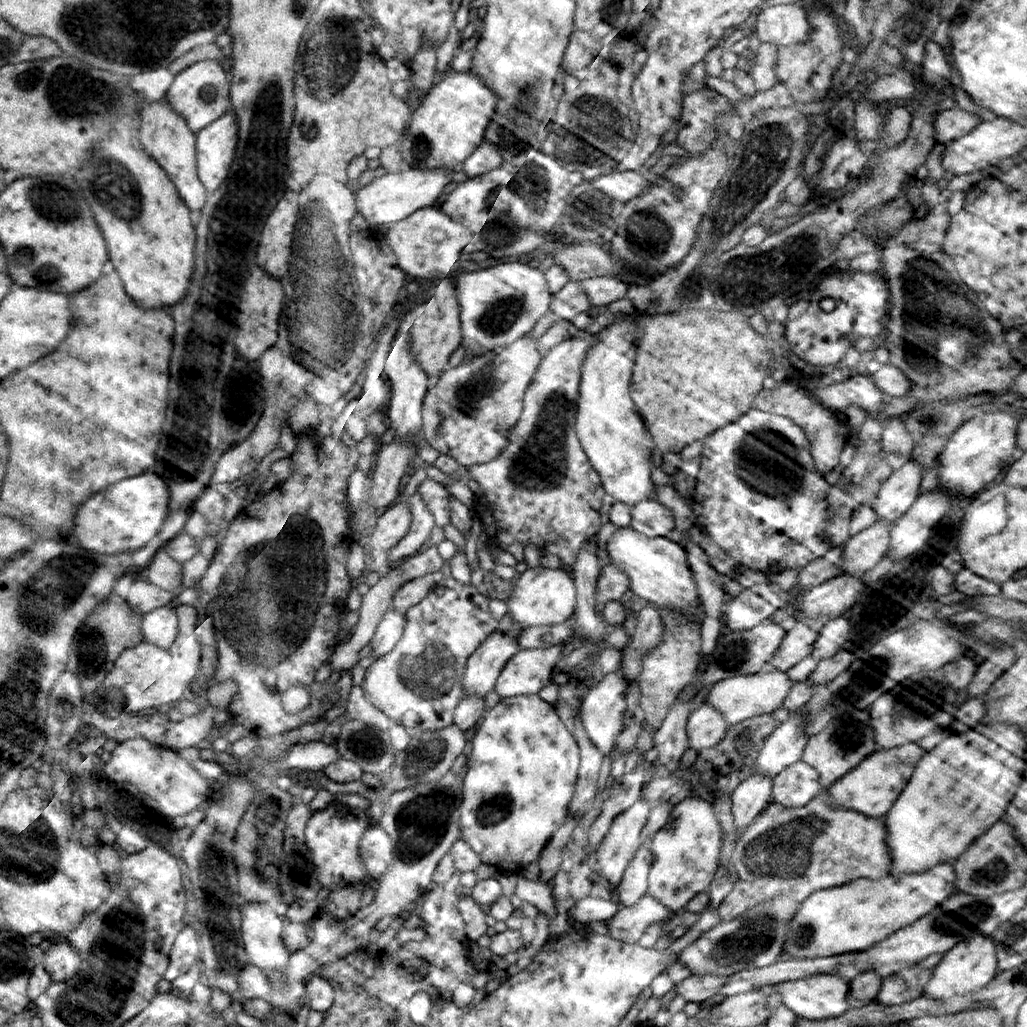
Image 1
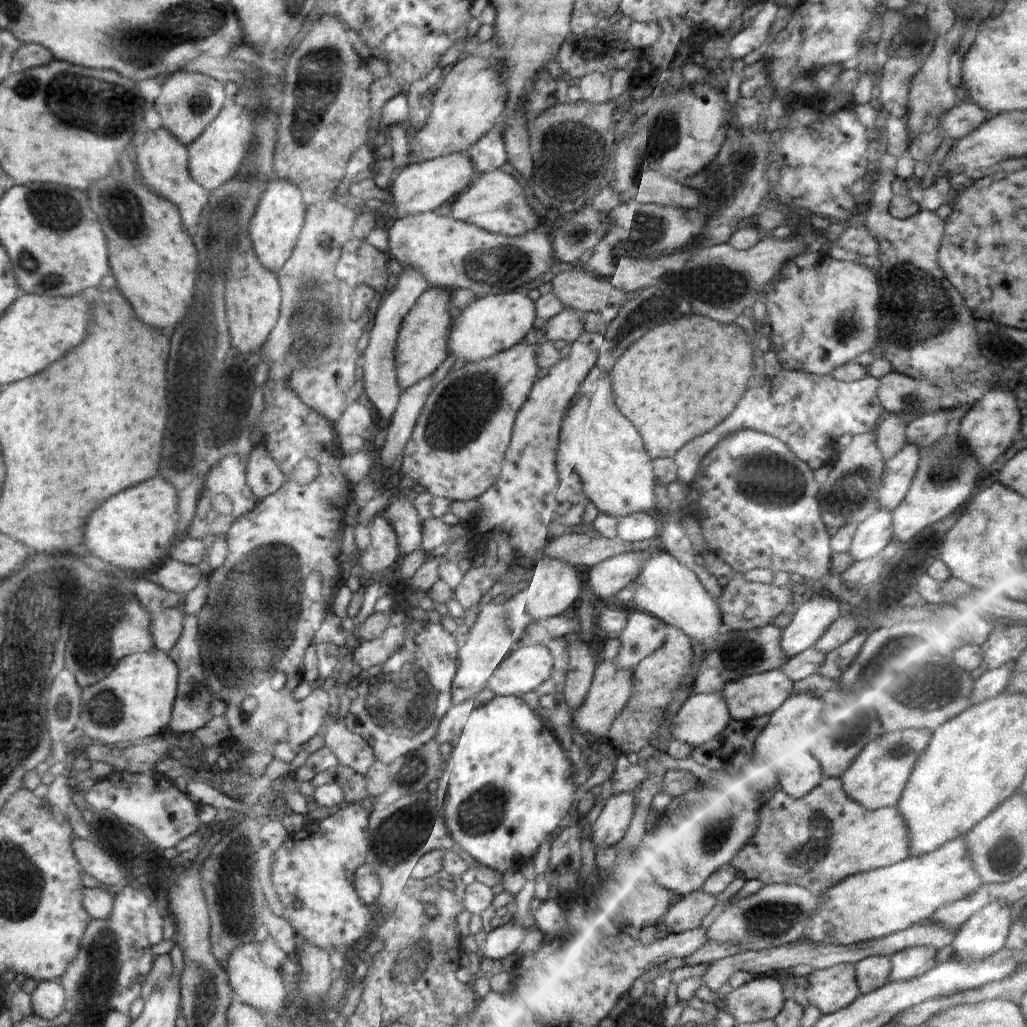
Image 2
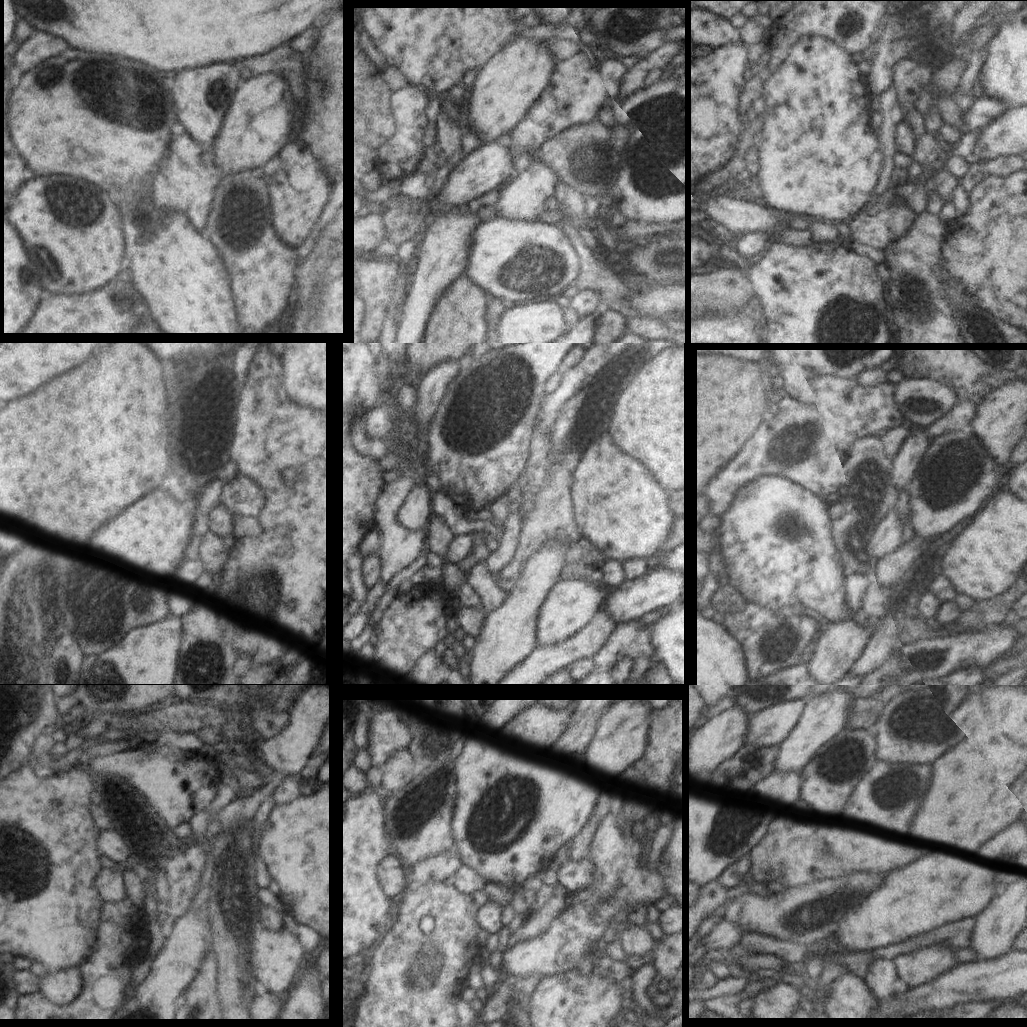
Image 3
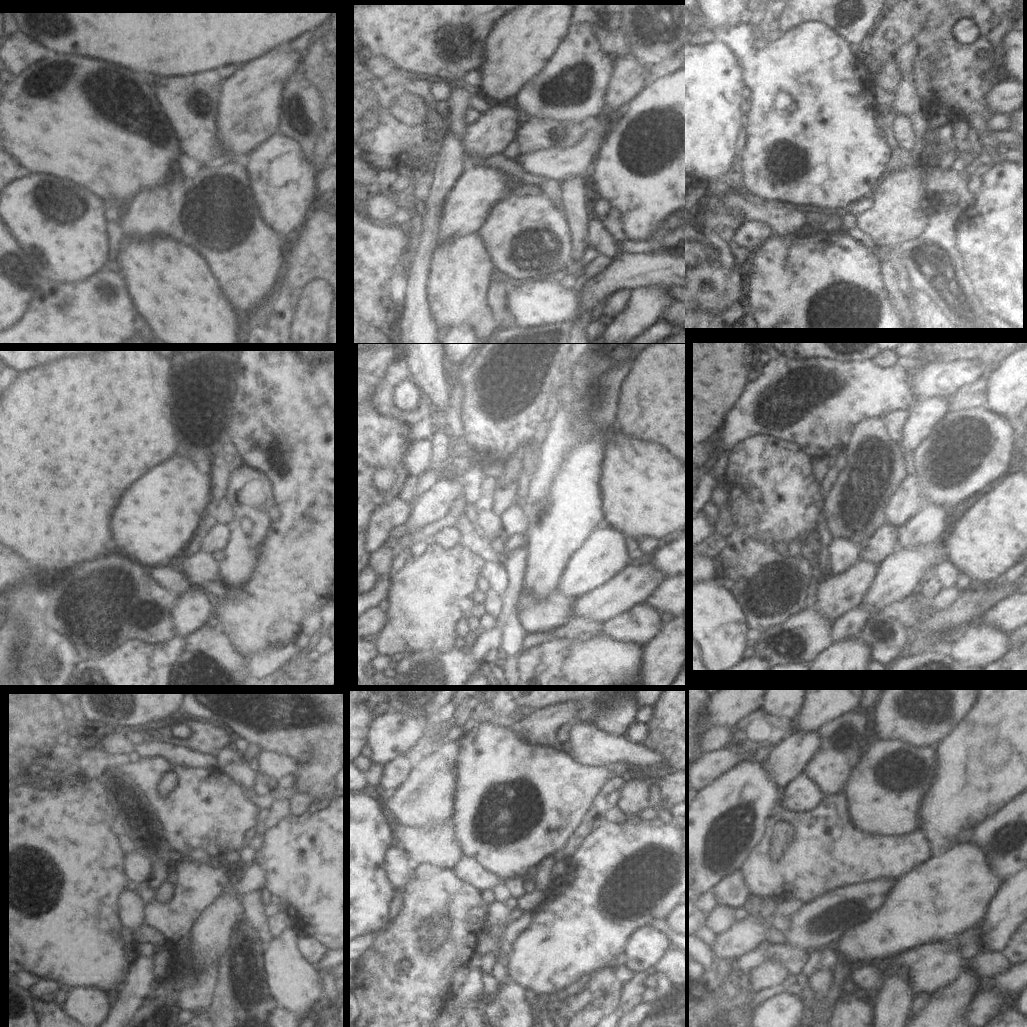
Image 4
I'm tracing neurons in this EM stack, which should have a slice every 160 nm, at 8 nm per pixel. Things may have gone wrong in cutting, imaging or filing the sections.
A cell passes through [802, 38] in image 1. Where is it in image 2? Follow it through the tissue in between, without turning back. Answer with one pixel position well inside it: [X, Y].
[748, 40]

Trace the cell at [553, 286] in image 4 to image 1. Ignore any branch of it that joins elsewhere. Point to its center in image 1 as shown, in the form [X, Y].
[501, 306]

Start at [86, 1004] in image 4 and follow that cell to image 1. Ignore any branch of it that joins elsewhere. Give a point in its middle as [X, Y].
[62, 963]

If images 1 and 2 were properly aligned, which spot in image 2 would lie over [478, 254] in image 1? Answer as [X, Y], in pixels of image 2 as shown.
[457, 286]

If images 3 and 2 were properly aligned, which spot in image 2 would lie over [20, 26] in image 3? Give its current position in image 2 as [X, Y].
[0, 38]

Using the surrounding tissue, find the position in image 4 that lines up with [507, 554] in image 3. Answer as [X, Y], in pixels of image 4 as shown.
[523, 523]

